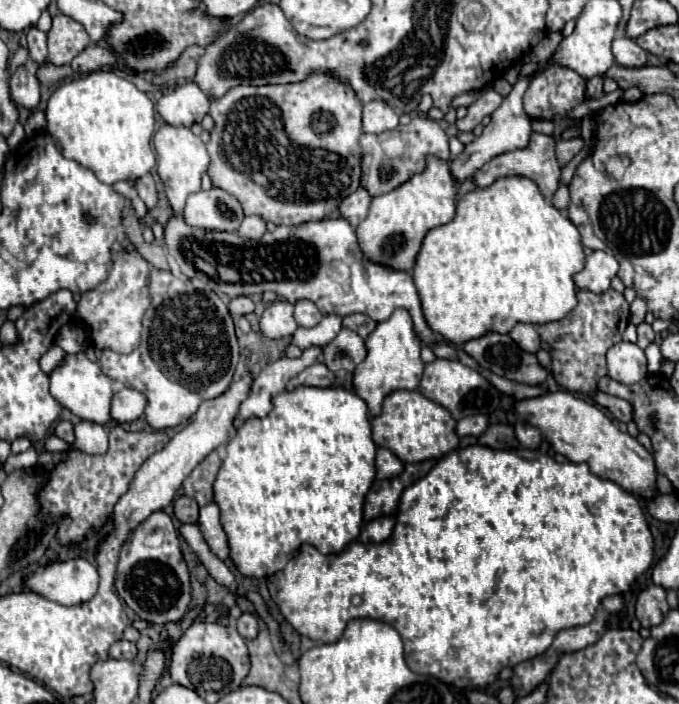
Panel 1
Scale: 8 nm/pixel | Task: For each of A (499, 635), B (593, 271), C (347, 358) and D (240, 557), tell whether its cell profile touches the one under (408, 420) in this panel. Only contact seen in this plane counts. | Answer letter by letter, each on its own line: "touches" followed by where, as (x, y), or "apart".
A: touches (447, 453)
B: apart
C: apart
D: touches (371, 433)

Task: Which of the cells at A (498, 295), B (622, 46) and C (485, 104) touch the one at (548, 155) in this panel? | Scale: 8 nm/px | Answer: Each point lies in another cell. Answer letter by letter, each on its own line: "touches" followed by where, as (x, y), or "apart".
A: touches (519, 176)
B: apart
C: apart

